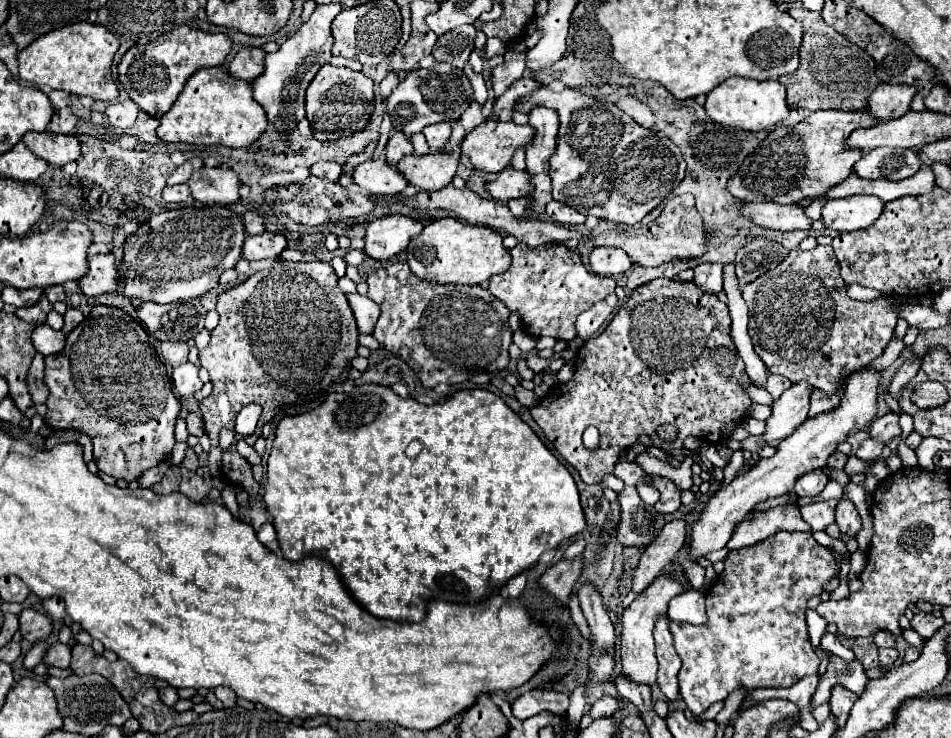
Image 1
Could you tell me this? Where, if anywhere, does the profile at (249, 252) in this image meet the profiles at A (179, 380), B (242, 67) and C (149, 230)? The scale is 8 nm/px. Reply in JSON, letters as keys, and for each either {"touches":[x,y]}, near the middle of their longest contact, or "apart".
{"A":"apart","B":"apart","C":{"touches":[242,245]}}

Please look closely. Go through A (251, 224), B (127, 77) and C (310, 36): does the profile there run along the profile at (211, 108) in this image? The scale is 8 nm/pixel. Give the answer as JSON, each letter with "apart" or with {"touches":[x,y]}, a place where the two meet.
{"A":"apart","B":{"touches":[184,85]},"C":{"touches":[258,102]}}

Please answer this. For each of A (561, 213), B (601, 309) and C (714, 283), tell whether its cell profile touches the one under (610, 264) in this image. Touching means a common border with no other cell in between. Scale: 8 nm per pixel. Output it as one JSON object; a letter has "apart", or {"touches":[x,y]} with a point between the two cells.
{"A":"apart","B":"apart","C":"apart"}

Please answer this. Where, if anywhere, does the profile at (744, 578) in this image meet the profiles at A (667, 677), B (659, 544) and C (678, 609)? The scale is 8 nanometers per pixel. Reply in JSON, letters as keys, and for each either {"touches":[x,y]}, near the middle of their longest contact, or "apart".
{"A":{"touches":[678,656]},"B":"apart","C":{"touches":[696,624]}}

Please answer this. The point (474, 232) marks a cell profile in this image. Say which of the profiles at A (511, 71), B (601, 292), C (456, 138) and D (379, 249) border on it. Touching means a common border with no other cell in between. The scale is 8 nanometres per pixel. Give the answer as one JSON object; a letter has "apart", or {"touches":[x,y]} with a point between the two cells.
{"A":"apart","B":{"touches":[505,270]},"C":"apart","D":{"touches":[415,236]}}

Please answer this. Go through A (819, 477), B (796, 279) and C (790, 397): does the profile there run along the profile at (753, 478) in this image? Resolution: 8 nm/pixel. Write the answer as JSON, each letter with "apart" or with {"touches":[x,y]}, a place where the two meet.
{"A":{"touches":[804,474]},"B":{"touches":[853,372]},"C":{"touches":[793,432]}}

